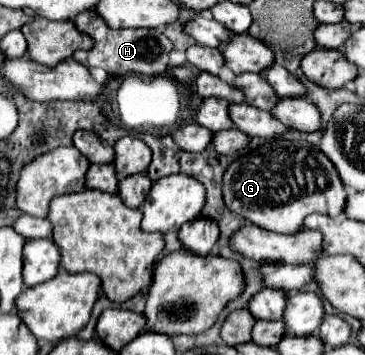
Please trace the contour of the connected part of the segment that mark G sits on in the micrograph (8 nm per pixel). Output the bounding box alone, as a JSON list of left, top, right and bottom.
[223,139,345,235]

